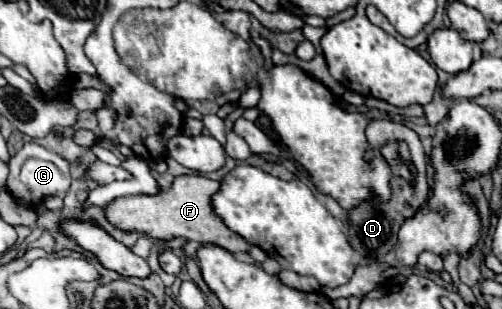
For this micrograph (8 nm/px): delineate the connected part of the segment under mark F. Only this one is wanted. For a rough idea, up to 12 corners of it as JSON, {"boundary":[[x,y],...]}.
{"boundary":[[179,176],[155,196],[115,198],[105,218],[155,240],[231,254],[249,244],[211,216],[219,182]]}

